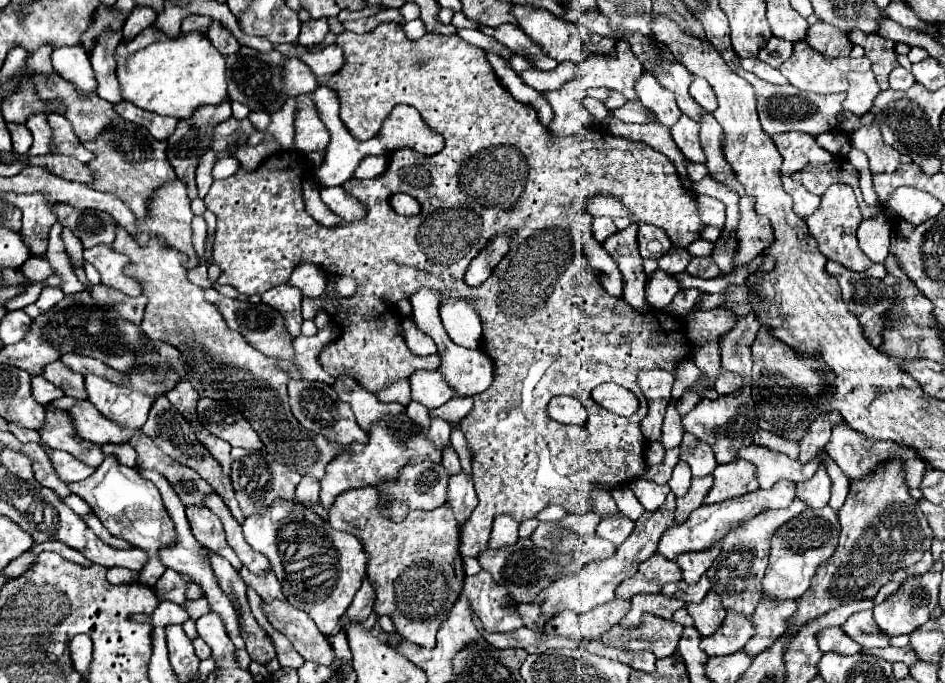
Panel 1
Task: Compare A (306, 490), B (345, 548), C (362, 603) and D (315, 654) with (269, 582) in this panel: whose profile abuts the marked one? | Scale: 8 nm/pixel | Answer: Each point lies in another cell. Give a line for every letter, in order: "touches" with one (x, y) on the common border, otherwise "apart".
A: apart
B: touches (279, 582)
C: apart
D: touches (273, 600)

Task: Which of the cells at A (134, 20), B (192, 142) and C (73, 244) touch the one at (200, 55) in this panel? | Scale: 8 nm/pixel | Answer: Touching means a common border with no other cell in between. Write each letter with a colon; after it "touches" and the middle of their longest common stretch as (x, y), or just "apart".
A: touches (132, 38)
B: touches (199, 108)
C: apart

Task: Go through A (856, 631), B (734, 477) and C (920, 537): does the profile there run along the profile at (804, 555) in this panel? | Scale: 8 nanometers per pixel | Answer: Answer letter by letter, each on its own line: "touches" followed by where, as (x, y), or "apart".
A: apart
B: apart
C: touches (826, 560)

